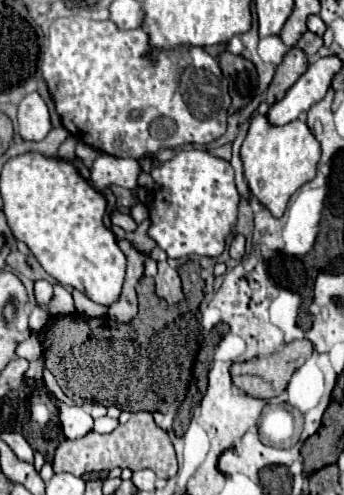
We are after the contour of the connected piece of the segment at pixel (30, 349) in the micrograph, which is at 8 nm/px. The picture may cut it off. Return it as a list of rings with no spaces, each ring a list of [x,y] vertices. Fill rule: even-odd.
[[[32,335],[30,339],[22,341],[22,345],[18,345],[16,355],[18,355],[18,357],[24,357],[24,359],[28,359],[28,361],[34,361],[34,359],[38,359],[38,357],[42,355],[42,347],[40,347],[38,339]]]

